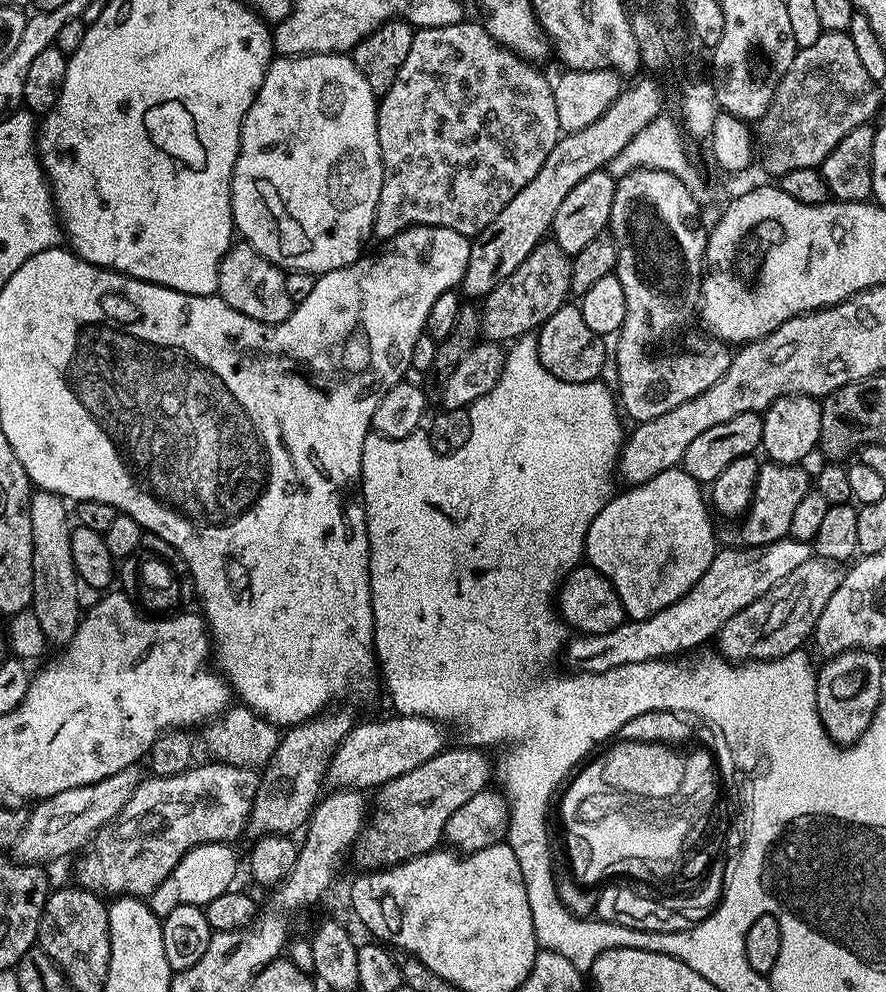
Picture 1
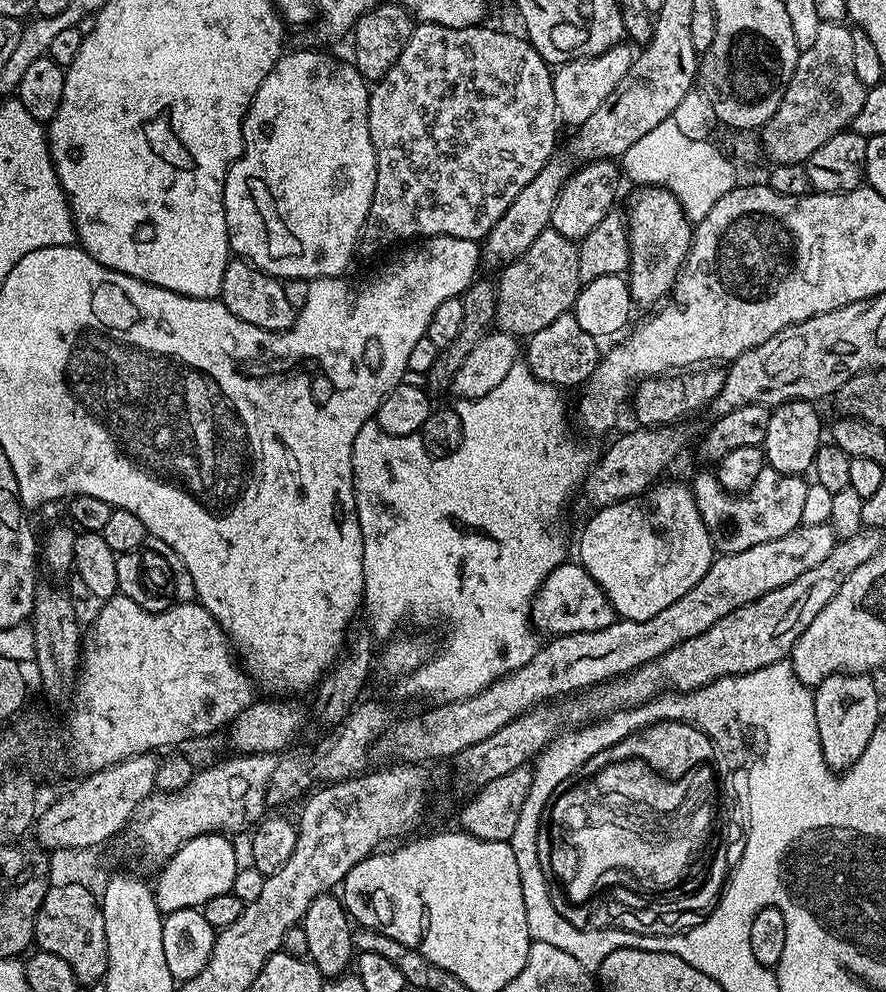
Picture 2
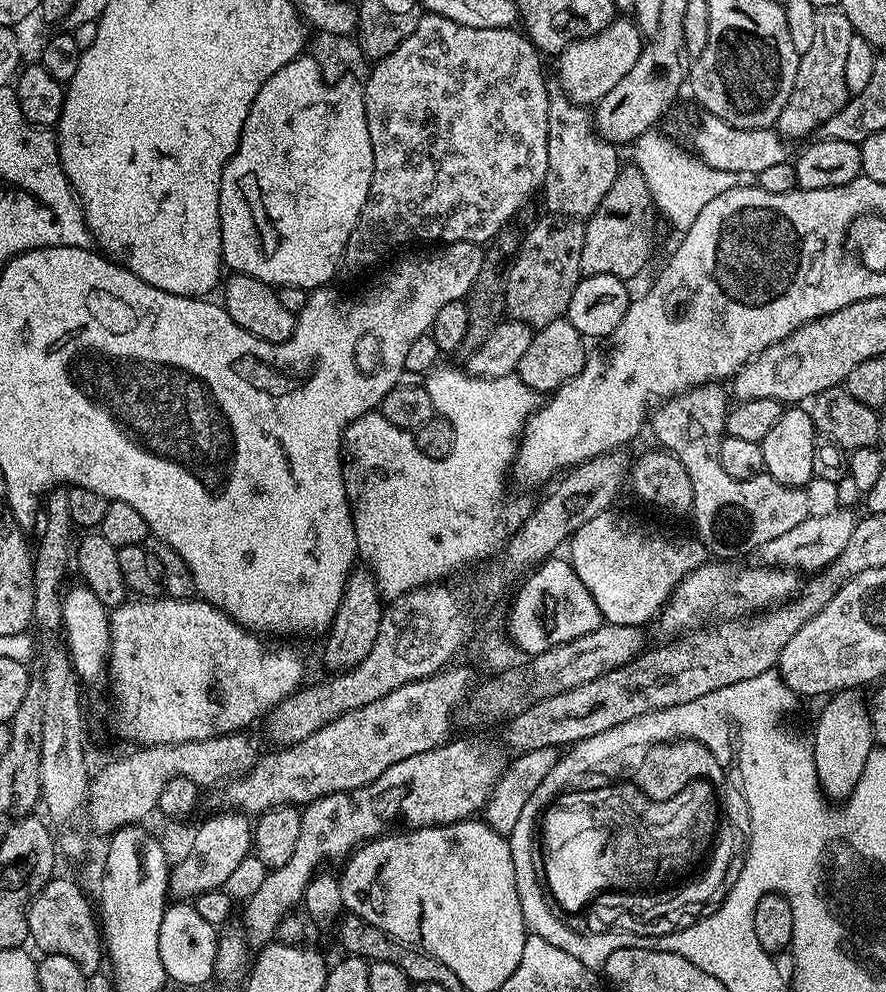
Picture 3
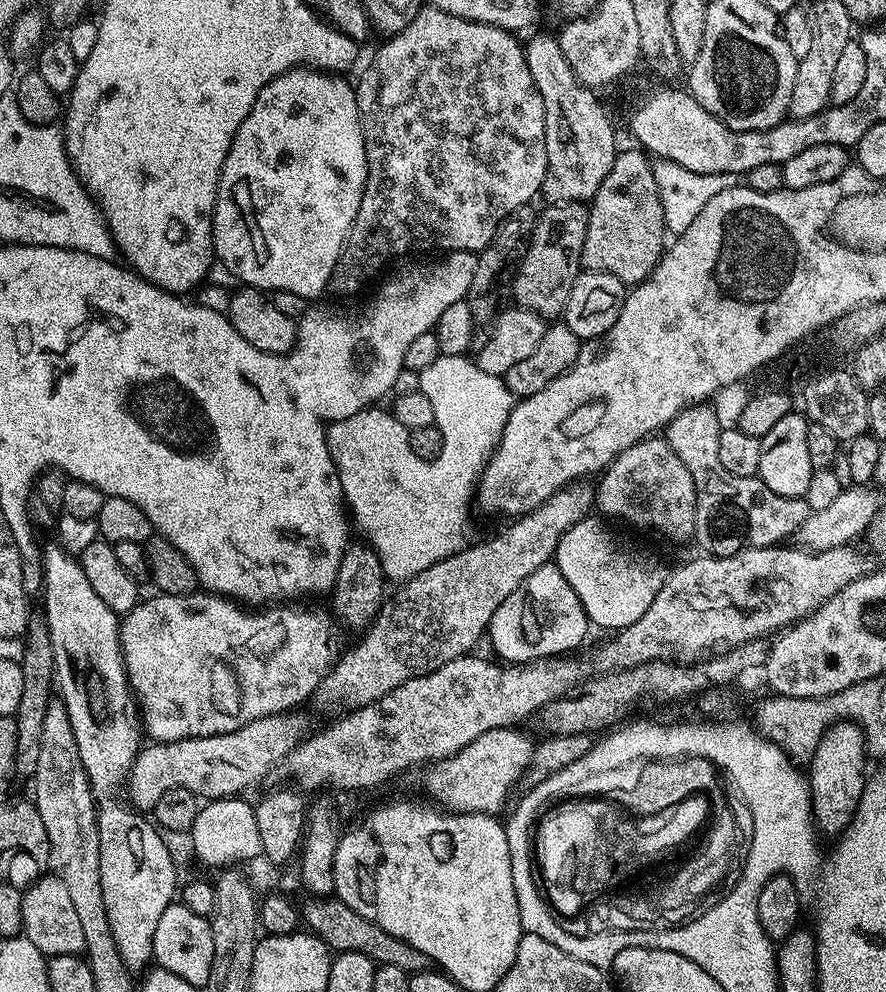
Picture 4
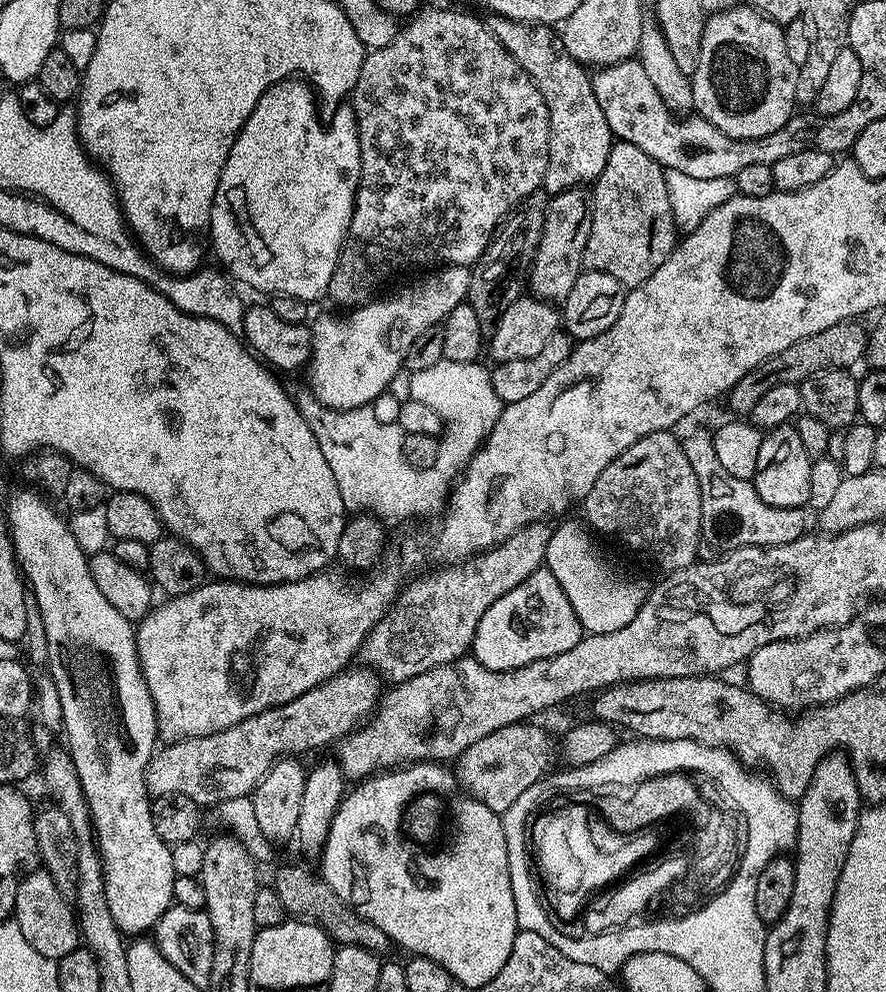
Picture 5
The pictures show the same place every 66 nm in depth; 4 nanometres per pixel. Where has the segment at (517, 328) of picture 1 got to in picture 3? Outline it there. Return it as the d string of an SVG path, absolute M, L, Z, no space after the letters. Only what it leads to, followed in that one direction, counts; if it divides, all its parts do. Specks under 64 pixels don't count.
M544 214L544 217L522 236L519 252L516 253L508 269L506 282L507 315L513 320L525 320L533 329L545 328L550 322L561 319L570 306L570 294L574 294L574 286L582 279L580 263L582 262L582 242L584 241L584 224L570 216Z

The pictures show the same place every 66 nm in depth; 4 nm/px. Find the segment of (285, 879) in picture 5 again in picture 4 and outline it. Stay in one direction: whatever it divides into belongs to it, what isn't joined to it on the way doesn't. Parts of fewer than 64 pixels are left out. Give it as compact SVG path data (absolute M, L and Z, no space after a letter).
M335 895L308 898L308 901L302 904L302 920L307 931L319 936L320 941L333 953L366 954L366 958L370 958L378 966L398 966L398 970L409 974L423 972L429 967L428 956L422 954L422 950L414 950L414 946L410 946L402 938L394 938L394 934L382 930L382 926L378 926L370 918L362 918L362 914L350 910L350 906L346 906L346 902L342 902Z

